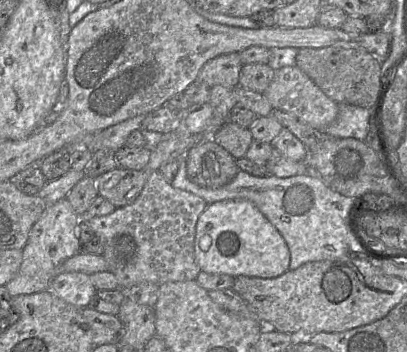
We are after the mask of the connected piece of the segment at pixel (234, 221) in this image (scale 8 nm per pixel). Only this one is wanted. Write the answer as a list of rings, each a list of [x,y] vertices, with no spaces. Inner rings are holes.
[[[248,200],[208,204],[197,221],[194,251],[201,271],[232,277],[276,278],[287,272],[290,265],[290,251],[284,238]]]

